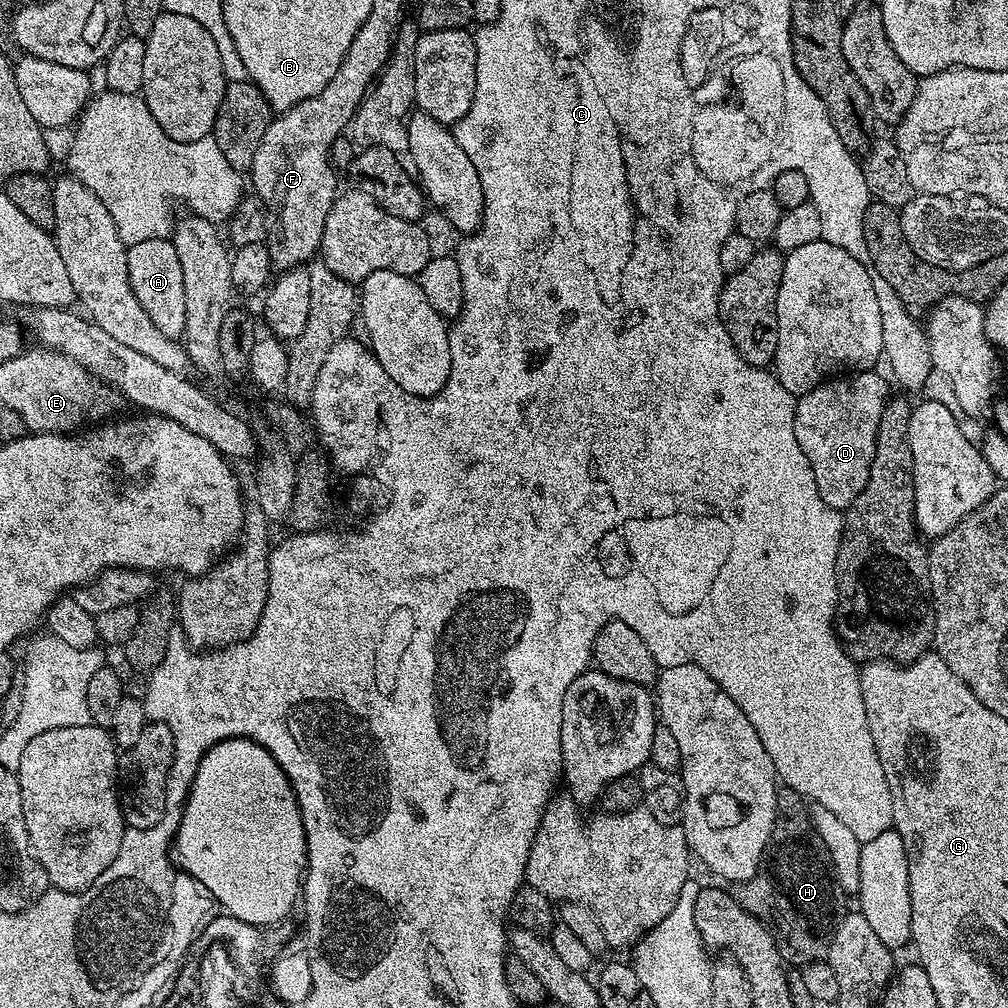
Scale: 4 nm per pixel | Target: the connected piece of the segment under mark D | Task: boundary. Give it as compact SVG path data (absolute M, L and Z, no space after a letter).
M860 370L843 378L829 378L796 402L794 438L798 438L798 446L802 446L802 454L806 454L810 470L814 470L822 502L837 510L847 510L870 478L882 410L890 399L889 381L878 373Z

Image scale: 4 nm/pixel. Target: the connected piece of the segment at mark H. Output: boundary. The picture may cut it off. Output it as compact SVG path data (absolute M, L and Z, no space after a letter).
M777 787L779 815L796 817L777 823L758 870L734 888L736 901L756 919L767 923L779 943L780 955L792 966L815 964L827 957L832 935L842 915L842 893L832 875L828 851L824 849L822 838L813 830L811 819L805 815L804 804L793 788Z

